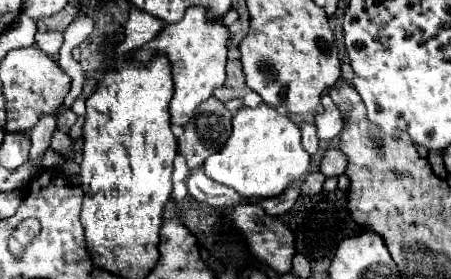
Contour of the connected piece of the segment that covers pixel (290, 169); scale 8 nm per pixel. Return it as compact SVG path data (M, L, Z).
M261 104L257 108L241 108L233 118L233 132L227 144L205 160L205 174L245 198L279 196L293 180L301 178L309 168L311 156L301 146L301 130L279 110Z

